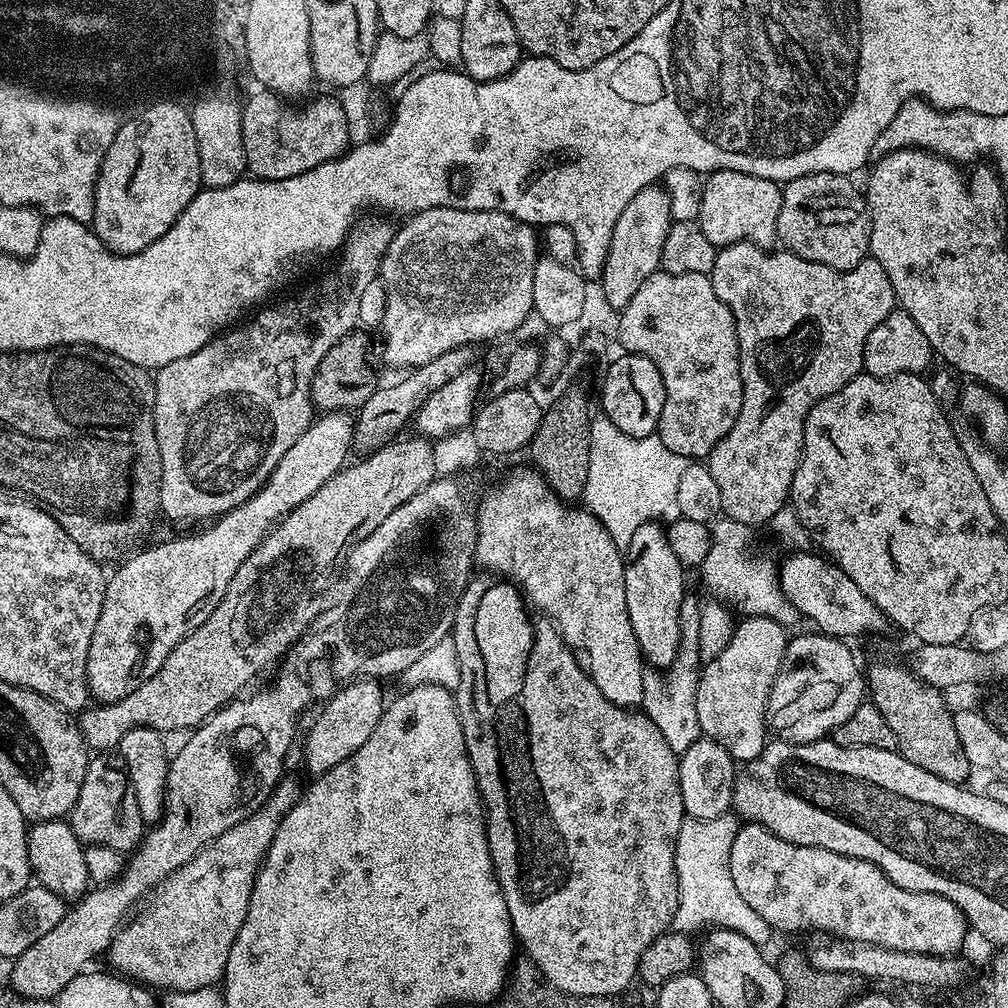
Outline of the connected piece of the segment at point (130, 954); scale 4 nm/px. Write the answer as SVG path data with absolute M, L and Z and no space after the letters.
M281 779L258 811L230 826L226 834L218 834L218 838L211 840L197 856L190 858L186 866L167 876L156 887L147 903L121 927L108 948L106 960L117 968L112 967L117 973L151 989L164 988L168 992L193 992L211 988L223 981L226 958L230 958L230 946L234 946L234 938L238 938L238 930L242 930L242 922L246 922L246 910L250 906L250 894L254 890L258 870L270 850L270 842L274 842L280 820L302 795L301 785L288 779Z

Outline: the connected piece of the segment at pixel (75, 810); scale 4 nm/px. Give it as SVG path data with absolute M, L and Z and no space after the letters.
M96 754L89 759L86 778L82 778L82 790L78 790L78 802L74 802L70 813L70 823L81 844L110 846L110 850L128 854L140 847L140 841L146 835L146 825L127 771L115 759L108 758Z

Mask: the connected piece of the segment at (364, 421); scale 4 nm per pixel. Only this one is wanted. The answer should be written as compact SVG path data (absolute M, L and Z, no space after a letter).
M469 346L466 348L455 348L446 350L446 354L438 354L434 362L426 362L421 368L411 369L407 373L405 380L400 380L397 384L388 384L385 388L377 387L366 398L366 402L358 410L355 417L355 447L361 448L361 453L367 454L383 448L397 435L399 428L409 427L410 421L415 417L416 412L434 394L434 390L439 390L441 386L446 386L446 382L451 382L453 378L458 378L462 370L473 367L477 349Z

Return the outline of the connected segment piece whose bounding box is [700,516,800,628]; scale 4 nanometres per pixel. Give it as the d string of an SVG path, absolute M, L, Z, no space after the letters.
M724 516L711 523L710 531L712 544L701 564L700 574L705 586L713 593L711 595L741 615L770 617L784 627L793 627L792 624L799 621L800 615L782 594L775 563L757 561L748 554L751 527Z

